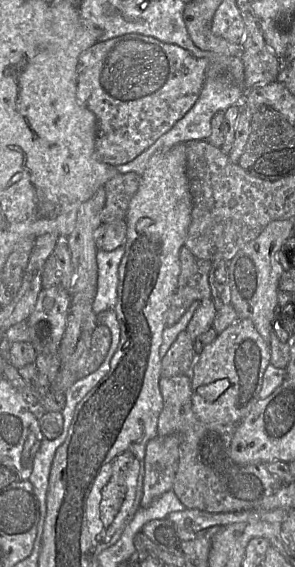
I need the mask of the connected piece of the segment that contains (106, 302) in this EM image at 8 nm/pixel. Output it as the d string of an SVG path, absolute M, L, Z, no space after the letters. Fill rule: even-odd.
M123 246L113 251L97 251L97 290L92 303L96 314L113 309L116 304L118 268L124 252Z

